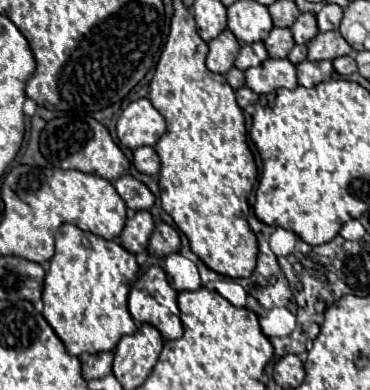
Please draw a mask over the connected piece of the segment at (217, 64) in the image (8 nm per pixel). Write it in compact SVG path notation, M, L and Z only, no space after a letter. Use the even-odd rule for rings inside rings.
M225 30L221 32L215 40L209 42L209 54L207 54L207 68L211 72L217 72L217 74L225 74L233 68L233 62L235 62L235 56L239 52L239 42L237 38Z

